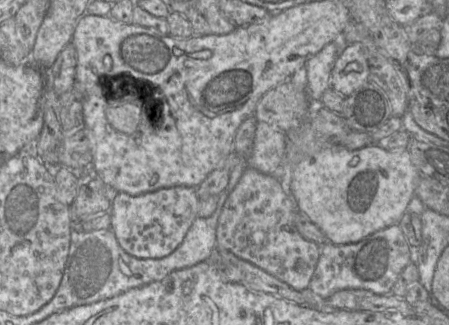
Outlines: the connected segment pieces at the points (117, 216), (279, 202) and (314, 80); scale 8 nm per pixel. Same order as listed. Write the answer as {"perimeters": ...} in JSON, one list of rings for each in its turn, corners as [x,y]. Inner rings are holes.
{"perimeters":[[[[174,186],[139,195],[118,192],[110,208],[111,230],[119,245],[130,255],[147,259],[162,258],[183,241],[198,216],[200,198],[196,188]]],[[[247,167],[226,200],[216,228],[217,245],[265,270],[295,290],[309,287],[321,254],[321,246],[305,239],[294,224],[298,210],[294,199],[285,192],[273,175]],[[298,261],[307,262],[305,273],[297,269]]],[[[333,41],[307,60],[305,64],[307,69],[306,92],[310,100],[320,101],[322,94],[330,88],[331,71],[336,60],[337,49],[336,41]]]]}

